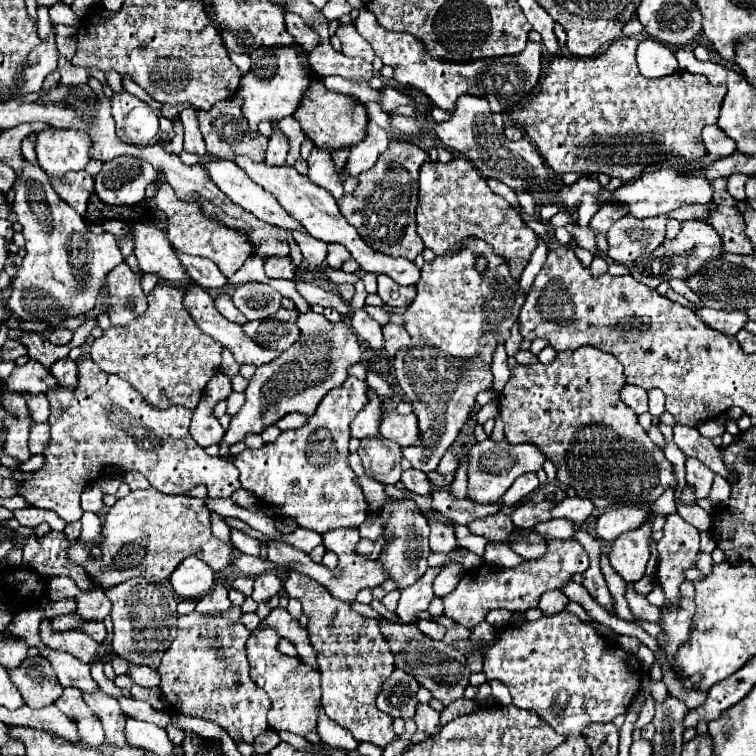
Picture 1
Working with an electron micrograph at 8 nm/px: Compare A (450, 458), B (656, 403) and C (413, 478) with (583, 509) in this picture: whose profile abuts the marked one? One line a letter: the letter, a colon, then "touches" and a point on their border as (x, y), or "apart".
A: apart
B: apart
C: apart

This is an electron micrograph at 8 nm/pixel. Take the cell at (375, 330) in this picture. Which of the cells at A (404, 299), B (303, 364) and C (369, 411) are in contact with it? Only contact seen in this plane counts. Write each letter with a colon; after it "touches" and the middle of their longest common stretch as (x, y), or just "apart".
A: apart
B: touches (353, 331)
C: apart

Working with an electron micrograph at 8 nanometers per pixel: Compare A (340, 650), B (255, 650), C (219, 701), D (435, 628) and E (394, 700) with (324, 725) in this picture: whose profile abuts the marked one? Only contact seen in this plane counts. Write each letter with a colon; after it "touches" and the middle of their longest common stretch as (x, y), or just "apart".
A: touches (339, 724)
B: touches (317, 717)
C: apart
D: apart
E: apart

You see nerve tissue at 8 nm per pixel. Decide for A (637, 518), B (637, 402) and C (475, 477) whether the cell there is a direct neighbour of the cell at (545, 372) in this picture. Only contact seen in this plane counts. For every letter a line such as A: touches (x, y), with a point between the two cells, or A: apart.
A: touches (628, 504)
B: touches (625, 403)
C: touches (527, 443)

